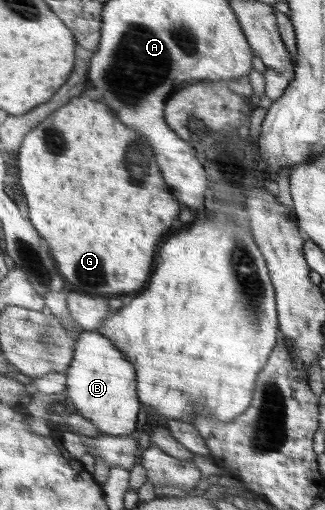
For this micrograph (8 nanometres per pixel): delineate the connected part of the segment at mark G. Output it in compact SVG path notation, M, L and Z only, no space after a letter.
M75 97L71 99L65 107L61 107L55 115L49 115L49 119L45 119L39 123L39 127L29 131L18 149L17 157L18 178L20 186L25 194L25 203L28 206L28 220L35 226L39 235L48 243L48 248L52 254L52 258L56 263L56 269L64 278L65 289L70 292L78 292L83 295L129 295L135 293L139 289L145 289L145 283L151 275L151 265L155 259L155 249L159 245L159 241L171 231L175 217L181 211L181 205L177 199L173 199L167 191L167 185L163 183L163 177L157 169L155 163L155 155L153 155L153 147L143 137L139 137L135 131L127 129L125 125L121 125L113 113L109 111L109 107L105 103L97 103L91 101L89 97Z

